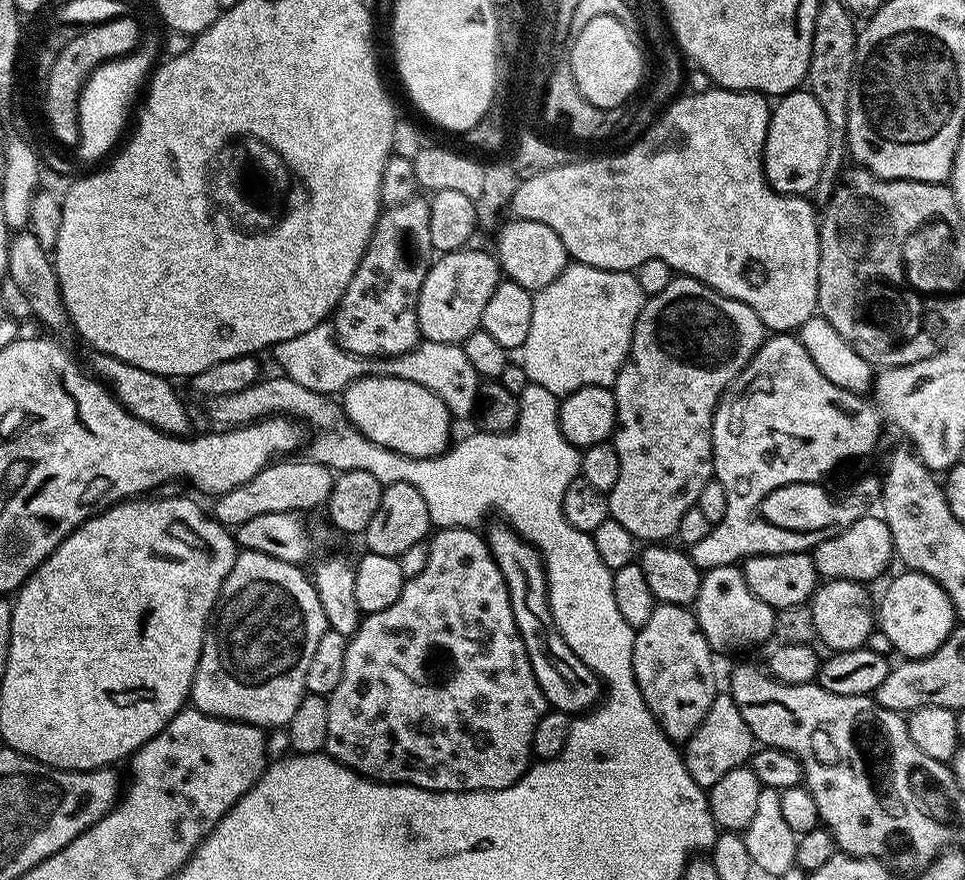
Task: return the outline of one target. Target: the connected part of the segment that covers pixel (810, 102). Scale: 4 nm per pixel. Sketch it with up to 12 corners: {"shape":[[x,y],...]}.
{"shape":[[807,90],[768,118],[764,176],[811,193],[827,149],[826,114]]}

